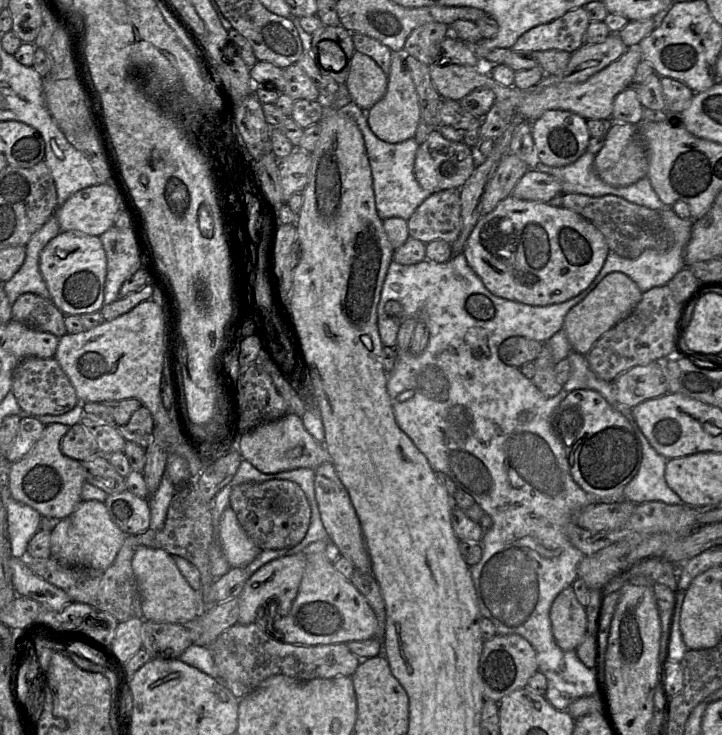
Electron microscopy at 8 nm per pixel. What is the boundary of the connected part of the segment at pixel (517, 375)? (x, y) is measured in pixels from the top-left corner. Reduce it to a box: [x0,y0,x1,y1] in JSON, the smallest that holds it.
[377,151,693,710]

